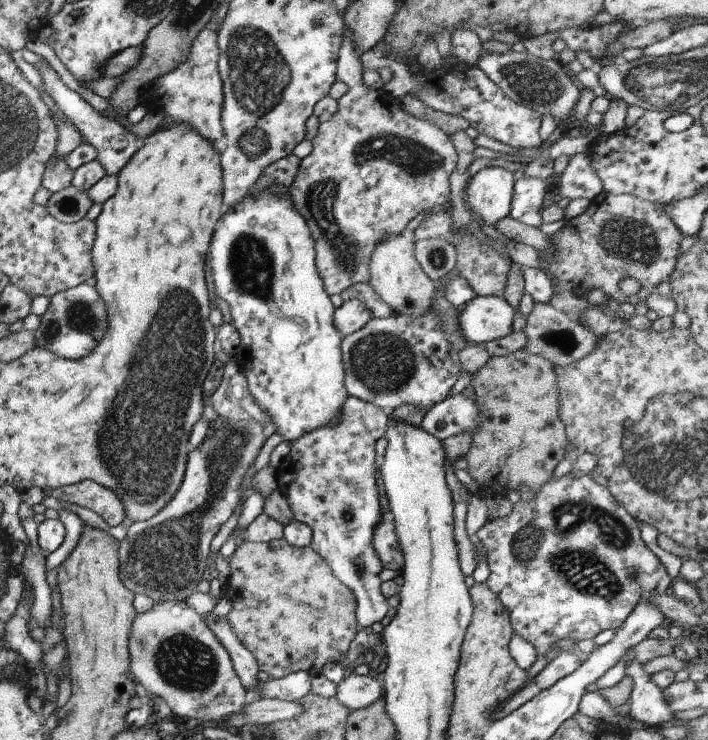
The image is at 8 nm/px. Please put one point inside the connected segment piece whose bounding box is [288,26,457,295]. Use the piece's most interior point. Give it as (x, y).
(373, 169)

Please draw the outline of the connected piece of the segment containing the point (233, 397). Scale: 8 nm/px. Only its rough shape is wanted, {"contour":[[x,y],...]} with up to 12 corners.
{"contour":[[234,360],[173,498],[118,542],[155,605],[195,592],[271,419]]}

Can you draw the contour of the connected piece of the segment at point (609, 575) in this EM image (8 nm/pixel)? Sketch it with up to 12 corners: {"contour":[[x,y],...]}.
{"contour":[[565,474],[475,534],[548,663],[674,580],[638,521]]}

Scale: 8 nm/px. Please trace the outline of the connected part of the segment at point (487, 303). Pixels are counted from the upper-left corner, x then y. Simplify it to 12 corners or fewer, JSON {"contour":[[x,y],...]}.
{"contour":[[476,295],[460,308],[469,344],[511,333],[515,312],[503,297]]}

